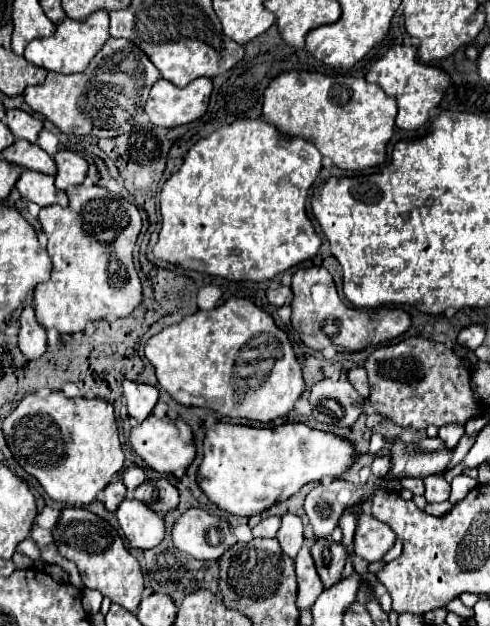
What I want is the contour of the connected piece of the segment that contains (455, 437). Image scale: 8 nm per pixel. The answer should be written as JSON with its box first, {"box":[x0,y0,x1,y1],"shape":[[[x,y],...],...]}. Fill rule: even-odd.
{"box":[440,425,464,449],"shape":[[[446,425],[440,427],[440,439],[446,441],[446,447],[454,449],[460,441],[460,437],[464,435],[464,425]]]}

